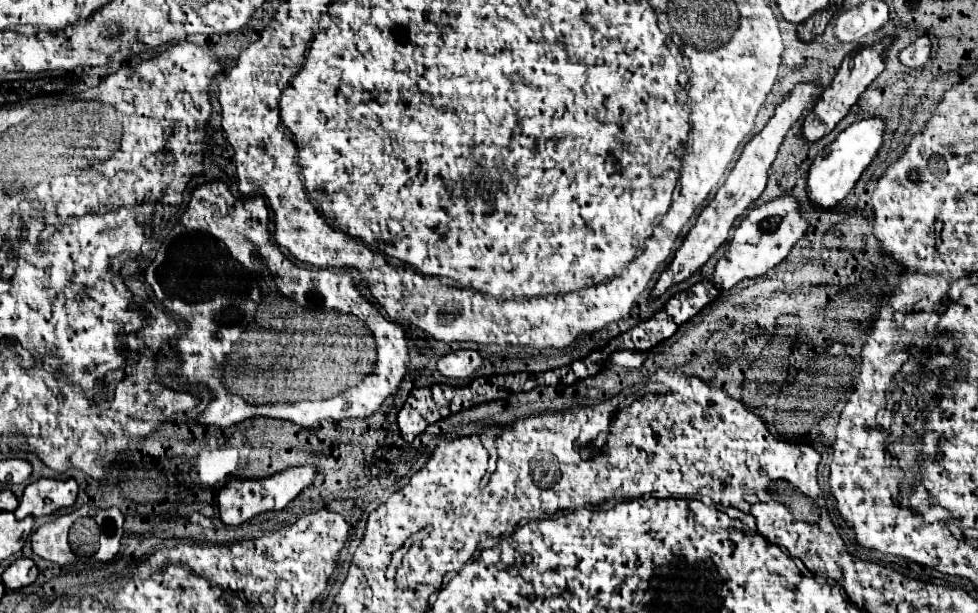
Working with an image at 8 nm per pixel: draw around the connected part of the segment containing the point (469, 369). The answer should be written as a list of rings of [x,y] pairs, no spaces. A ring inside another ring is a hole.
[[[457,349],[457,351],[451,351],[451,353],[441,355],[439,357],[439,363],[437,363],[437,369],[445,377],[463,379],[463,377],[473,375],[473,371],[481,367],[481,363],[483,363],[483,357],[479,355],[479,351]]]

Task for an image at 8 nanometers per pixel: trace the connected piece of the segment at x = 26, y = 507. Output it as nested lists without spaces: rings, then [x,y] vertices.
[[[41,477],[35,483],[25,487],[19,507],[15,509],[17,519],[25,519],[27,515],[39,517],[49,515],[61,507],[71,507],[77,499],[77,483],[75,479],[47,479]]]

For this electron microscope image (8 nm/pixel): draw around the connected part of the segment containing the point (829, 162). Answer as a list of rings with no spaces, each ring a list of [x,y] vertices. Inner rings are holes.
[[[879,117],[863,119],[859,123],[849,125],[843,133],[839,133],[839,137],[829,147],[825,147],[811,163],[809,177],[807,177],[809,199],[823,209],[829,209],[829,207],[835,207],[837,203],[841,203],[843,197],[847,197],[853,191],[853,187],[861,179],[863,171],[877,157],[877,153],[883,145],[883,133],[885,133],[885,121]]]

